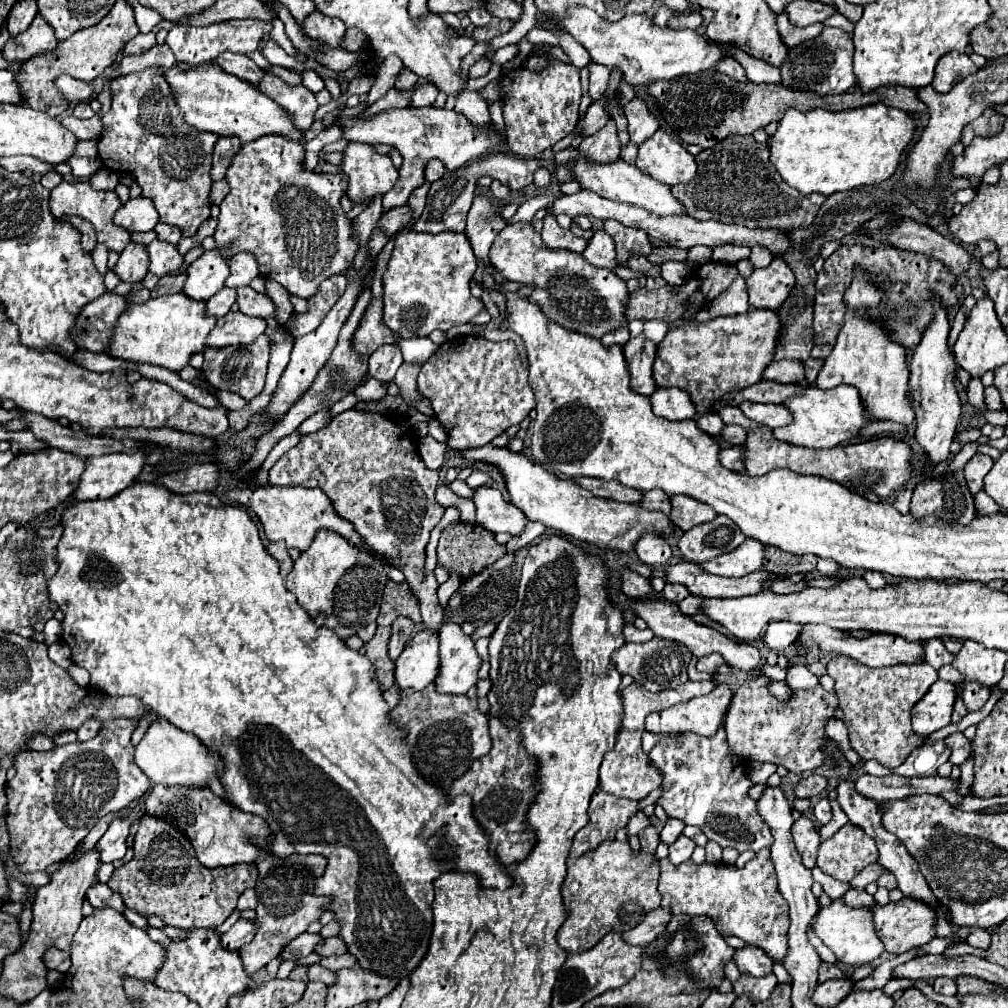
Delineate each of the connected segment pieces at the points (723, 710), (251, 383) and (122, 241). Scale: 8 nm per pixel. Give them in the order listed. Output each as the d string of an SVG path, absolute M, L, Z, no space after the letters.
M717 684L707 696L649 714L645 728L649 732L695 732L699 736L713 736L719 726L725 726L731 700L733 690L727 684Z
M261 334L251 344L223 346L223 348L207 346L205 352L203 352L203 356L205 356L205 362L203 362L205 380L219 390L231 390L231 392L237 392L241 398L251 400L251 398L259 396L265 388L269 350L271 350L271 338L267 334Z
M61 182L57 188L51 190L51 200L49 200L49 208L55 218L61 218L65 214L75 214L75 216L89 220L97 232L97 240L107 244L107 248L113 252L121 252L131 240L131 234L127 234L127 230L123 230L123 226L113 224L113 216L115 216L115 210L119 210L119 206L121 206L121 202L115 192L103 192L103 190L97 192L87 182L73 182L73 184Z

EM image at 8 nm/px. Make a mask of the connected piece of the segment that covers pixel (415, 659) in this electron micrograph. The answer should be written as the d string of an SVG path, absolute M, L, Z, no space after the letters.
M421 630L411 638L401 656L395 660L395 686L401 692L407 688L423 690L429 682L435 680L439 666L437 648L439 636L431 634L431 630Z

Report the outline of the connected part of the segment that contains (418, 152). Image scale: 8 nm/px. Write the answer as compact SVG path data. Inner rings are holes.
M401 108L401 110L387 110L377 116L371 116L367 120L363 118L345 118L337 120L339 126L345 130L345 138L353 142L383 142L395 146L401 156L403 164L399 168L399 182L395 184L395 190L391 190L387 196L383 196L383 210L391 210L395 206L403 206L411 194L413 188L421 186L425 182L423 166L431 158L439 158L447 170L455 172L467 162L475 162L481 156L493 152L503 142L503 134L497 132L495 124L489 126L475 126L463 118L463 114L447 108Z

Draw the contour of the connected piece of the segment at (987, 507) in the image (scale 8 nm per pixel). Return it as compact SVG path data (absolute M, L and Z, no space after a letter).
M983 490L975 496L975 506L981 514L991 514L991 512L999 512L999 506L997 502L991 498L991 496L985 496Z

